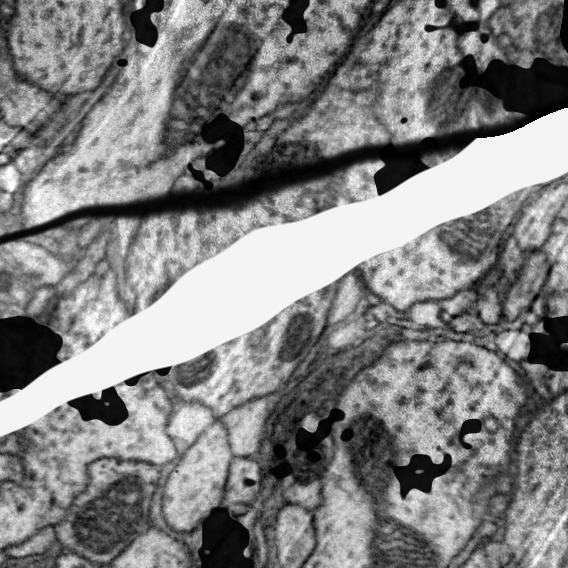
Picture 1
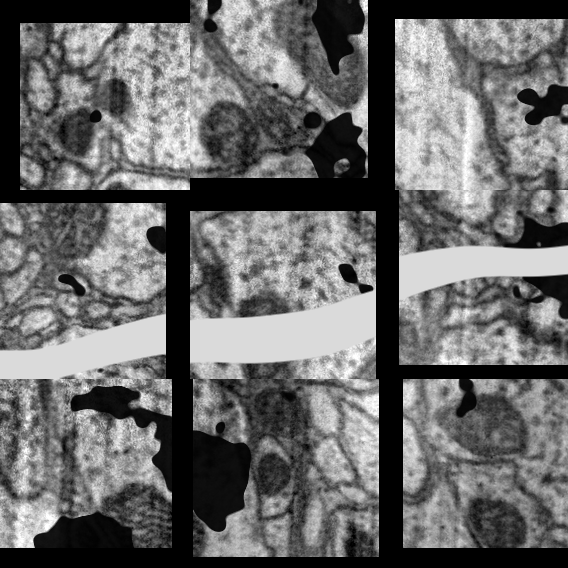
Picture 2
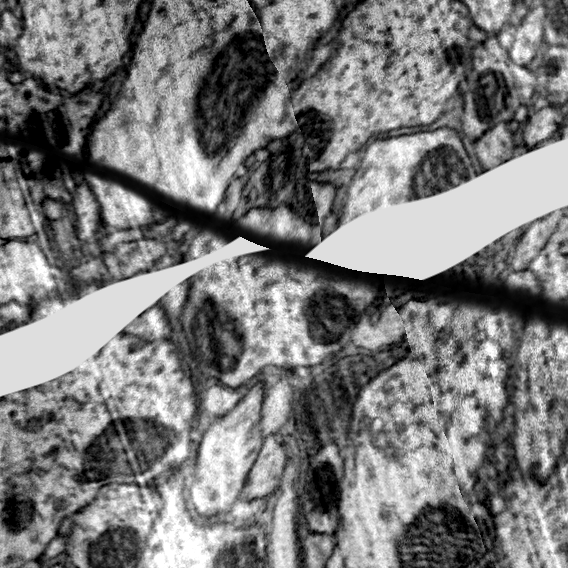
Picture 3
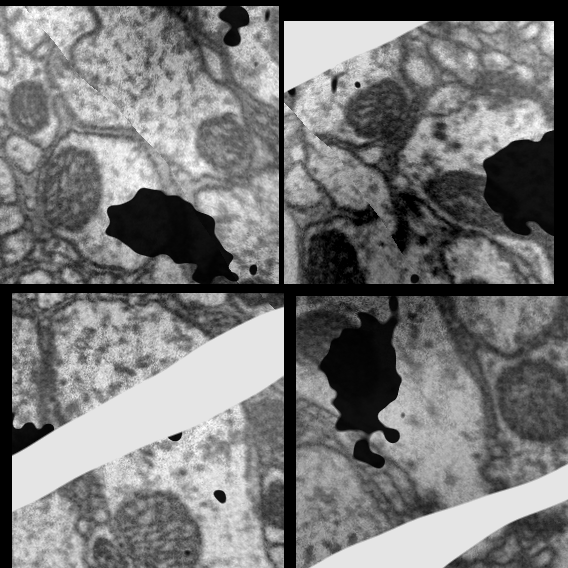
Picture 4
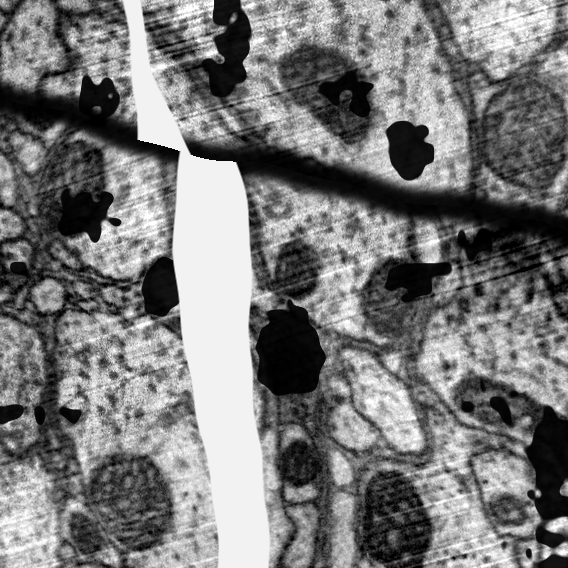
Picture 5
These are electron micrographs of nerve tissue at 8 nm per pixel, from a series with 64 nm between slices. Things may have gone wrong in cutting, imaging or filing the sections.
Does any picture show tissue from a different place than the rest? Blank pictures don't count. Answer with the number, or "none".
none

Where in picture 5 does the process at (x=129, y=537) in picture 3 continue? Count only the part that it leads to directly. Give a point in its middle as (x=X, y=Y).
(x=512, y=500)

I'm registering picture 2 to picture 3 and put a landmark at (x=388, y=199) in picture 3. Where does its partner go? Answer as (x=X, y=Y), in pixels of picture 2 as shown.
(x=123, y=223)

